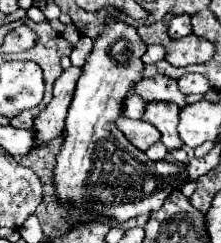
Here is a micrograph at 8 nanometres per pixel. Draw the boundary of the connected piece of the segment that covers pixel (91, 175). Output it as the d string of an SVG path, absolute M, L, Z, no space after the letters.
M105 18L103 32L95 38L93 50L87 56L87 62L83 66L83 74L79 76L73 102L69 106L67 114L67 134L63 140L63 148L57 156L57 168L55 168L55 188L63 204L75 204L79 208L89 208L95 214L109 214L111 218L125 222L139 214L151 214L159 210L165 202L165 198L173 190L181 190L185 182L189 182L185 166L171 162L171 160L159 160L153 162L145 156L145 152L137 150L123 132L117 130L115 120L121 116L121 104L123 98L133 90L133 86L141 78L143 62L141 56L145 54L147 46L139 38L137 30L123 20L117 18Z

